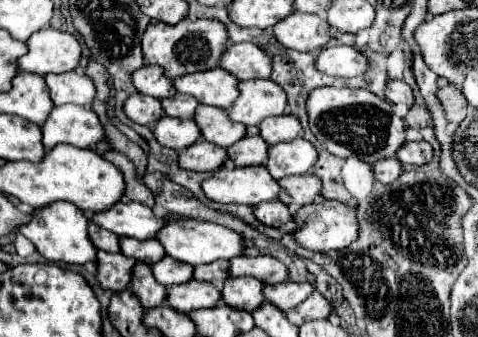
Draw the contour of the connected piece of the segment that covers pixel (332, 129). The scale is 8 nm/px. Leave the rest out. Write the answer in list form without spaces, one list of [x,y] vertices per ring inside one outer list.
[[[318,87],[308,95],[306,109],[316,139],[340,159],[348,159],[354,153],[362,161],[374,163],[386,157],[396,157],[396,151],[406,143],[404,119],[392,113],[390,101],[366,89]]]

